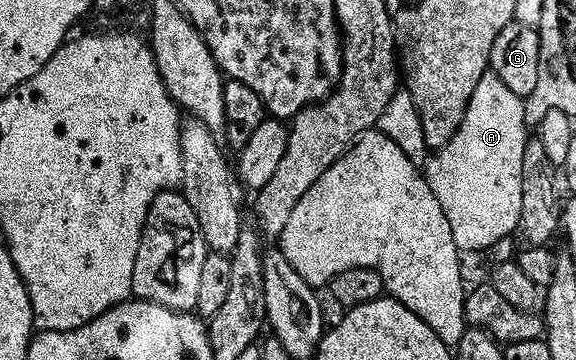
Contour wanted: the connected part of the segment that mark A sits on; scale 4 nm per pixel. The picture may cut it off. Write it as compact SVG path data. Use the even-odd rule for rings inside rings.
M488 72L481 84L477 84L477 92L473 92L473 100L465 112L465 120L457 136L453 136L453 140L449 140L443 150L432 153L425 167L429 188L433 188L433 196L437 196L449 220L449 228L453 228L453 240L461 252L486 252L497 240L514 235L519 230L523 165L528 141L529 127L524 99L513 96L513 92L505 88L505 84L501 84L495 74Z

